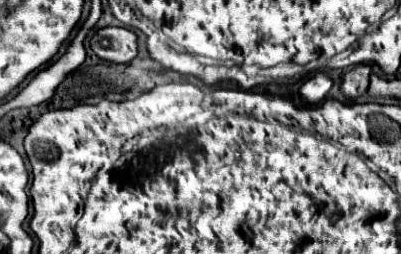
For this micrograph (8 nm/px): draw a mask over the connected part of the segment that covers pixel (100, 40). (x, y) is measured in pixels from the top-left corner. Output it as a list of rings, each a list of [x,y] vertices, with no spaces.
[[[106,26],[92,36],[90,46],[100,58],[126,64],[138,54],[138,36],[122,26]]]

